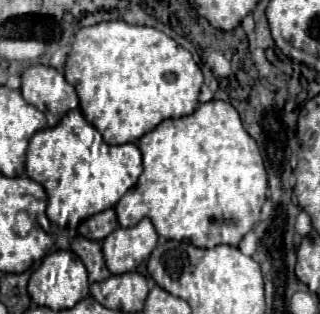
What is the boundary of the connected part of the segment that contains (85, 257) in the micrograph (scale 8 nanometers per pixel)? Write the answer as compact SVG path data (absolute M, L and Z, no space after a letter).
M77 237L71 243L71 251L85 263L91 283L103 281L103 279L107 279L111 275L107 271L107 265L105 265L105 259L103 259L103 251L101 251L101 243L99 241Z

